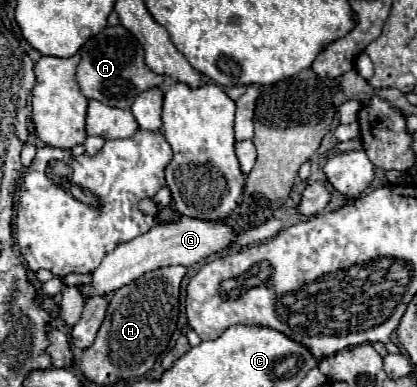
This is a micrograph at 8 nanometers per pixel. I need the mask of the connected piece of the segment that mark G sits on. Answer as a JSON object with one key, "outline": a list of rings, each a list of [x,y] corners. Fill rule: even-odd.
{"outline":[[[180,218],[178,222],[172,224],[158,224],[150,232],[116,246],[98,270],[92,272],[92,284],[82,286],[84,296],[94,296],[94,294],[110,294],[134,280],[138,280],[142,274],[150,270],[158,270],[162,266],[192,266],[196,262],[202,262],[204,258],[226,250],[226,246],[236,238],[234,230],[226,222],[202,222],[196,218]]]}

